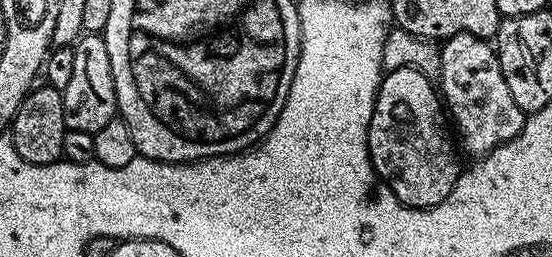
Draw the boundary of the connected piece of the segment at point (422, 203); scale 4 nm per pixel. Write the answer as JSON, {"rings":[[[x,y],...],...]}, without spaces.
{"rings":[[[415,68],[388,71],[381,79],[369,121],[369,159],[378,178],[389,185],[403,205],[428,210],[449,195],[461,175],[463,166],[457,163],[456,149],[451,122],[434,79],[415,72]]]}

